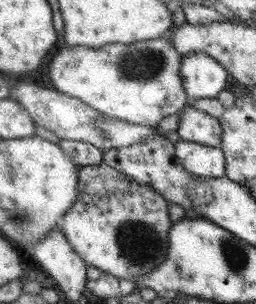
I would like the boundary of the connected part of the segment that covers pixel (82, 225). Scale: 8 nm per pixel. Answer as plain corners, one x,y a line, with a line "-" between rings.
107,164
80,166
76,201
58,228
84,264
116,278
135,280
160,266
168,251
170,222
167,203
149,187
138,185

